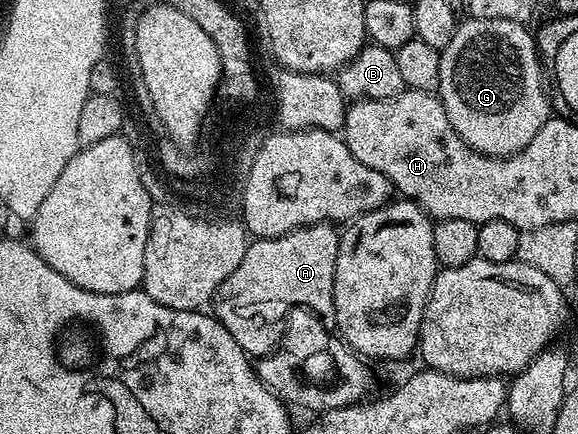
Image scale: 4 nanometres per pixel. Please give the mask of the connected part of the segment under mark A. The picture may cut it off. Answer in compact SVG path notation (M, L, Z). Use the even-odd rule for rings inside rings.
M332 223L304 225L281 237L265 237L249 244L242 263L218 287L214 298L214 316L230 331L240 337L240 321L236 321L236 305L248 305L248 301L268 301L268 297L284 297L284 301L308 301L305 308L320 317L327 327L335 326L334 315L334 267L338 259L340 233Z

